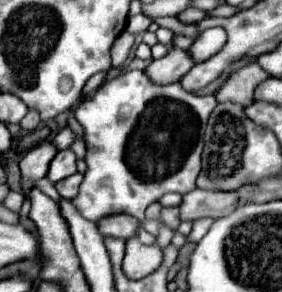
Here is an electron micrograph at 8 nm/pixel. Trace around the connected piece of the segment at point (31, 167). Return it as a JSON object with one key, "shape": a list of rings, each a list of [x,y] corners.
{"shape":[[[44,141],[30,151],[26,151],[24,159],[20,161],[20,171],[22,171],[22,189],[26,199],[30,199],[30,191],[34,189],[34,183],[48,173],[48,165],[56,155],[56,147],[50,141]]]}

